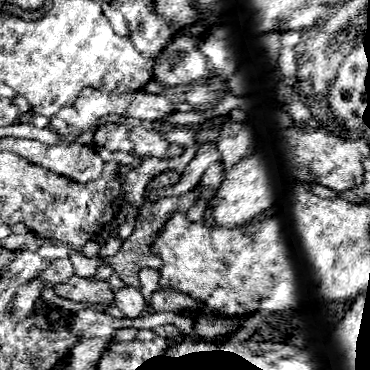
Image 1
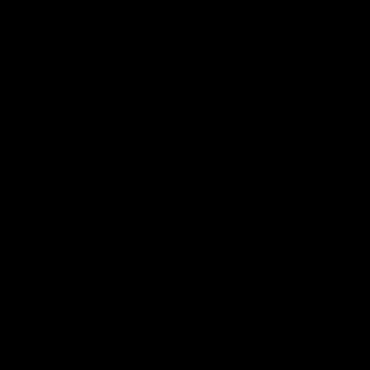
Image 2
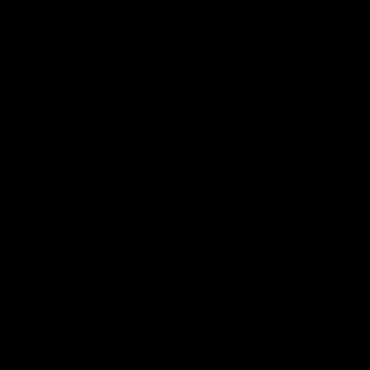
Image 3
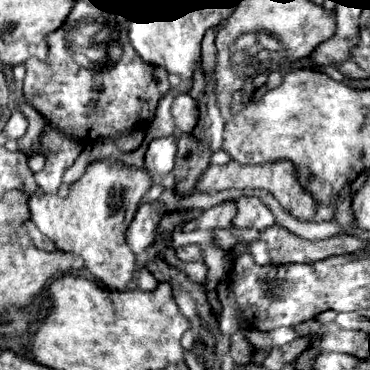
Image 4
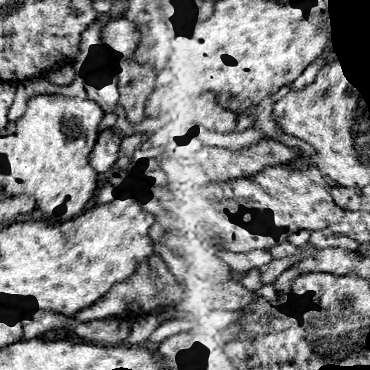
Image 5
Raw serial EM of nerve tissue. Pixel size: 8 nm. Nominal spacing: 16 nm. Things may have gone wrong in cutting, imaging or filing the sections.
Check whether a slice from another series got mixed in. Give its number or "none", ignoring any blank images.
none

